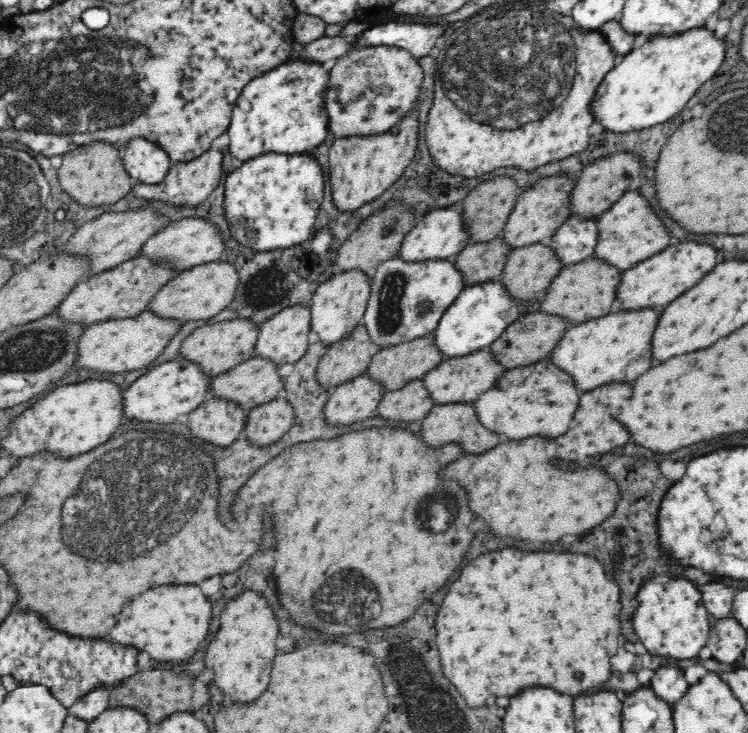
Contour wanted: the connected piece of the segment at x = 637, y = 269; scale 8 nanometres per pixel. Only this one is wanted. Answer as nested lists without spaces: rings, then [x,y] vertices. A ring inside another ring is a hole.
[[[680,242],[676,246],[668,246],[656,256],[632,266],[624,272],[622,284],[618,286],[618,302],[626,310],[638,310],[646,306],[666,306],[676,300],[688,288],[698,284],[714,266],[716,266],[716,248],[710,244],[696,242]]]

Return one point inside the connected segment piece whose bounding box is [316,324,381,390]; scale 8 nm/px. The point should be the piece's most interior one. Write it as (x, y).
(350, 357)

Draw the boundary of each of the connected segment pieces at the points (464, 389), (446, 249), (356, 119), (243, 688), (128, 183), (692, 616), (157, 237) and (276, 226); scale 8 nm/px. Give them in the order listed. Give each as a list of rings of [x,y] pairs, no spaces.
[[[488,348],[480,349],[466,356],[446,357],[436,368],[423,375],[423,381],[435,404],[472,402],[482,392],[490,390],[494,382],[504,374],[503,364],[496,362],[495,354]]]
[[[460,203],[430,211],[417,220],[412,230],[406,234],[398,255],[408,262],[442,258],[454,259],[471,243],[463,224],[463,212],[464,209]]]
[[[386,45],[356,48],[342,56],[330,70],[326,92],[325,109],[329,118],[329,130],[336,138],[344,136],[368,136],[389,131],[408,112],[416,107],[417,98],[422,88],[424,73],[418,59],[400,47]]]
[[[242,592],[236,600],[228,602],[220,616],[220,632],[210,642],[204,660],[208,668],[214,668],[214,684],[236,702],[254,702],[270,682],[272,660],[276,656],[278,620],[264,596],[256,592]]]
[[[101,140],[64,154],[62,166],[58,170],[58,180],[66,194],[88,208],[118,202],[131,192],[135,183],[126,171],[117,147]]]
[[[670,578],[668,582],[644,582],[638,592],[638,608],[634,612],[634,630],[648,653],[688,660],[698,656],[706,646],[712,622],[702,602],[701,592],[687,578]]]
[[[186,217],[174,221],[172,225],[150,237],[142,247],[141,255],[172,264],[173,268],[178,268],[180,271],[188,270],[218,260],[220,254],[224,252],[224,236],[225,234],[215,222],[205,218]]]
[[[264,152],[242,162],[226,178],[224,191],[228,233],[240,244],[266,252],[307,241],[324,198],[324,172],[311,153]]]

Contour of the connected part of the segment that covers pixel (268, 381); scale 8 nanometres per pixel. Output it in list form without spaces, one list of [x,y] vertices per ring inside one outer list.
[[[254,356],[237,364],[229,371],[223,372],[211,379],[209,396],[227,398],[241,404],[243,408],[251,410],[253,407],[270,402],[278,396],[278,392],[285,386],[285,379],[278,374],[278,366],[273,360],[263,356]]]

